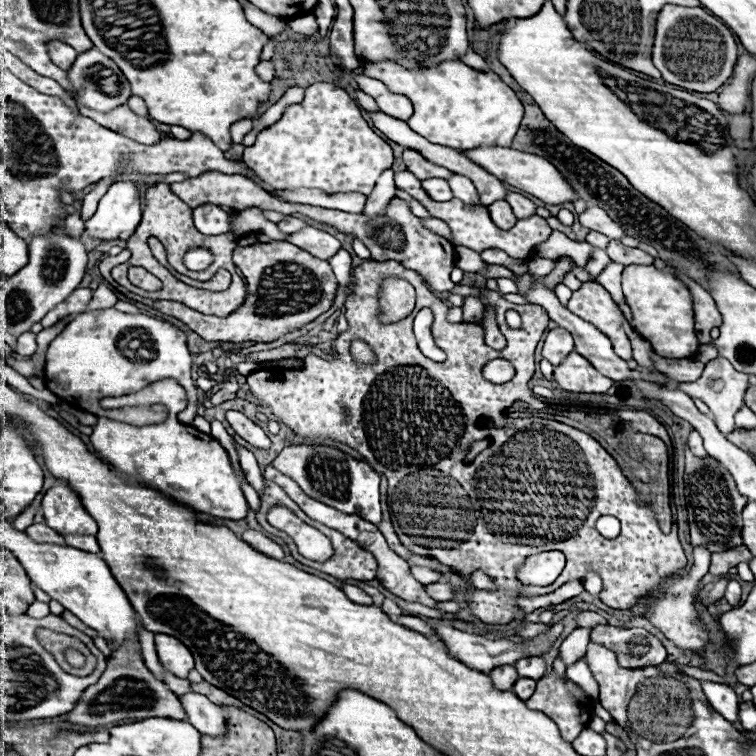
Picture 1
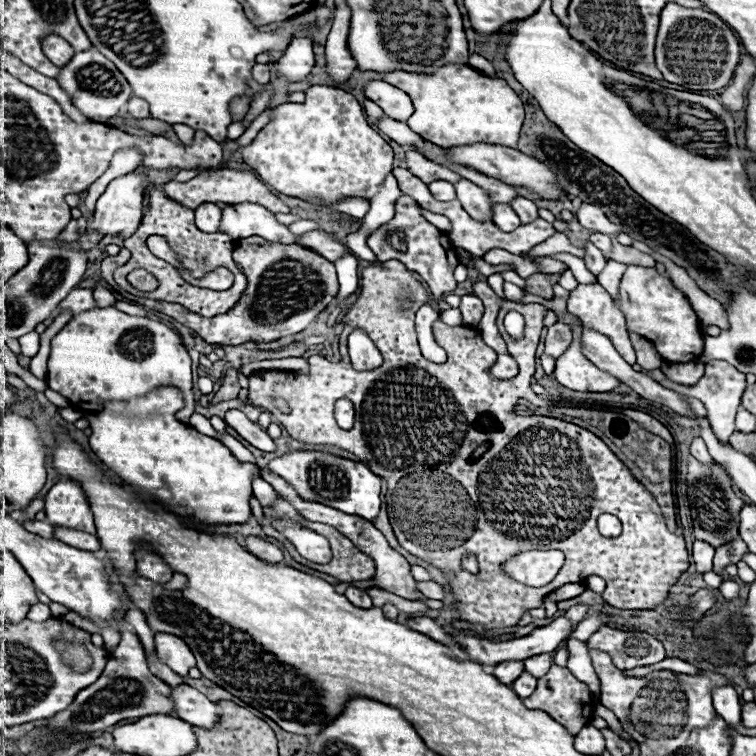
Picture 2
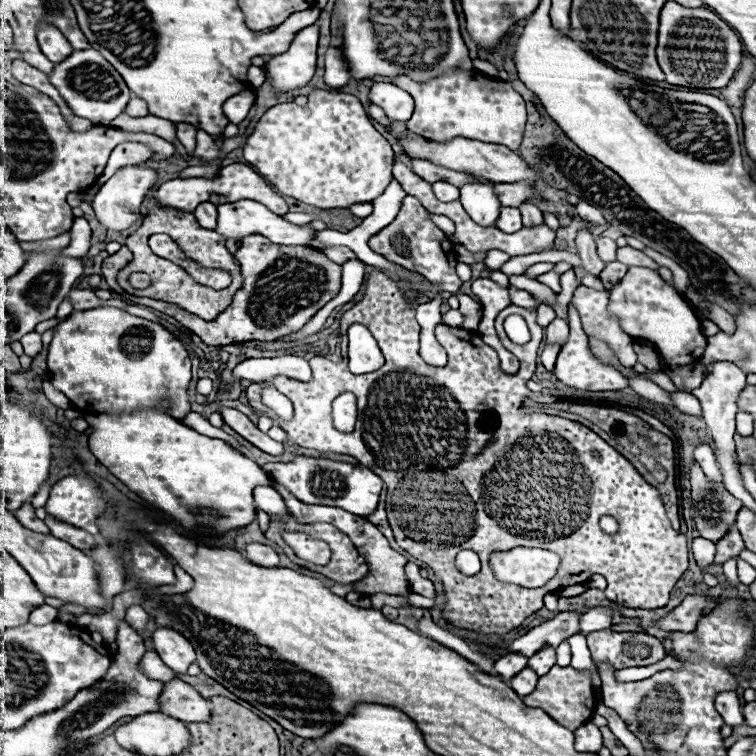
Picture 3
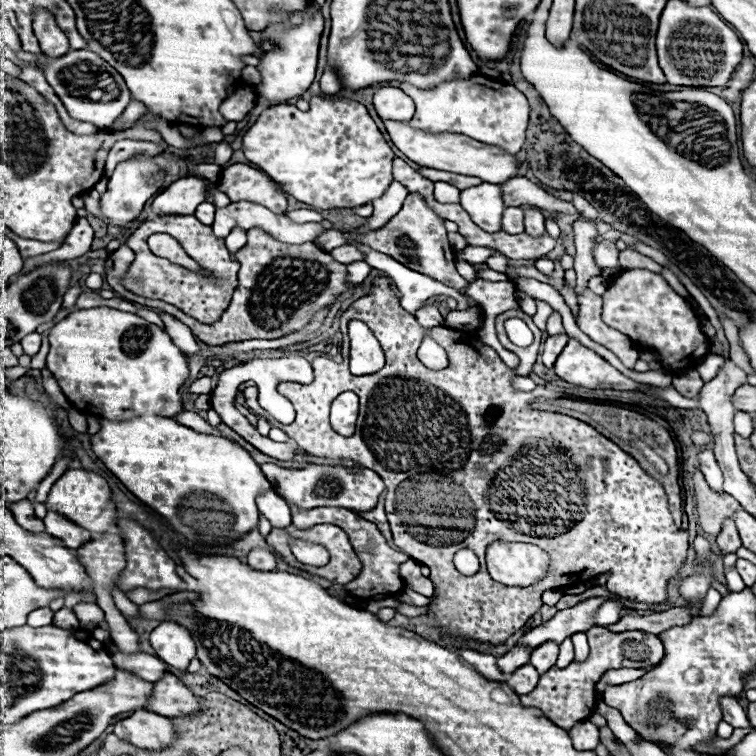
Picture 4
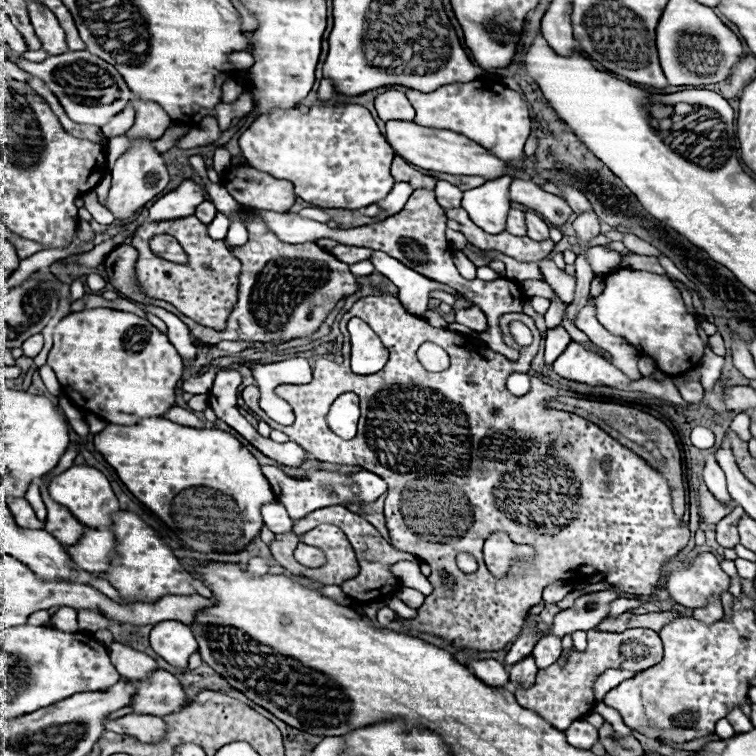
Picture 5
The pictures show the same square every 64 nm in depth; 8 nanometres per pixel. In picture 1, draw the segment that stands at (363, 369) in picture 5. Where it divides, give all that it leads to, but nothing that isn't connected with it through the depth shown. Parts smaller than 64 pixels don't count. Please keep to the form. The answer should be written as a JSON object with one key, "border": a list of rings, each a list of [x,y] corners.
{"border":[[[360,338],[352,340],[352,350],[350,352],[352,352],[352,358],[354,358],[356,364],[376,364],[378,362],[370,344],[360,340]]]}

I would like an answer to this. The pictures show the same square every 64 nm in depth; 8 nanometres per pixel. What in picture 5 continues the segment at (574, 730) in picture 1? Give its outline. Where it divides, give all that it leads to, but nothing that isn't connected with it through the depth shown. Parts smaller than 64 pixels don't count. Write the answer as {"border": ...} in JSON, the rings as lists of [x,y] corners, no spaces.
{"border":[[[630,628],[622,634],[590,630],[588,632],[588,648],[584,652],[572,650],[568,654],[568,660],[564,666],[554,662],[548,668],[540,668],[536,674],[534,686],[530,686],[526,690],[516,688],[514,694],[524,708],[536,712],[540,718],[544,718],[554,728],[566,730],[574,720],[584,718],[594,708],[592,682],[604,670],[618,668],[618,670],[640,672],[652,664],[658,664],[660,660],[662,660],[662,642],[660,642],[658,634],[650,628]]]}

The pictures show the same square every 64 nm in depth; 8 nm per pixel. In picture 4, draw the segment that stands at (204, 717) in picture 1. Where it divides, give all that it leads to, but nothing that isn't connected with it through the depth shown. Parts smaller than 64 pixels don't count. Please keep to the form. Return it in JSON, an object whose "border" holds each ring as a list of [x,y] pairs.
{"border":[[[164,672],[164,676],[154,684],[154,690],[148,696],[146,704],[148,712],[156,712],[166,718],[194,714],[200,708],[202,700],[198,700],[188,688],[184,688],[184,684],[180,684],[180,680],[170,672]]]}

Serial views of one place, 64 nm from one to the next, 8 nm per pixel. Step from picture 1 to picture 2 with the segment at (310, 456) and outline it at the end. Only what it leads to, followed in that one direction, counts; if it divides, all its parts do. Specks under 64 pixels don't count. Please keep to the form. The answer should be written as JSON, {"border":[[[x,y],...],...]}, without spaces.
{"border":[[[292,450],[282,458],[270,460],[266,468],[282,476],[304,500],[326,504],[346,514],[362,516],[366,520],[374,520],[378,516],[382,480],[362,462],[352,462],[346,458],[332,456],[332,454],[322,454],[322,452],[294,452]]]}

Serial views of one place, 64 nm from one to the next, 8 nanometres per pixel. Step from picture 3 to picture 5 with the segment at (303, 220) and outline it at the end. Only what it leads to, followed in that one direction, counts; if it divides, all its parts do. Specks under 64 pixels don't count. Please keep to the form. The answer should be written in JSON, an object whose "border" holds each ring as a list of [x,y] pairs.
{"border":[[[310,206],[310,208],[300,210],[300,216],[304,216],[304,218],[314,218],[314,220],[320,220],[320,222],[328,222],[328,220],[330,220],[328,214],[326,214],[326,210],[316,208],[316,206]]]}

